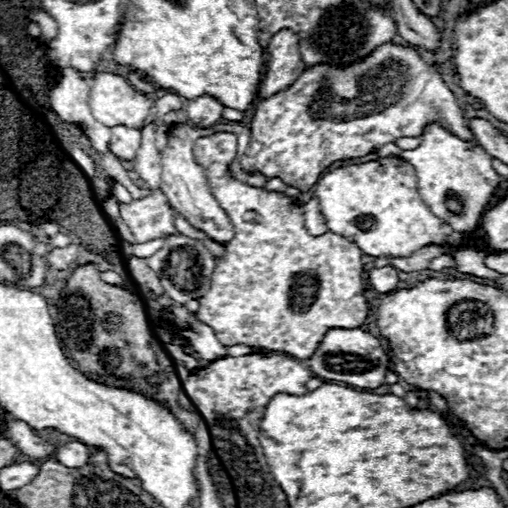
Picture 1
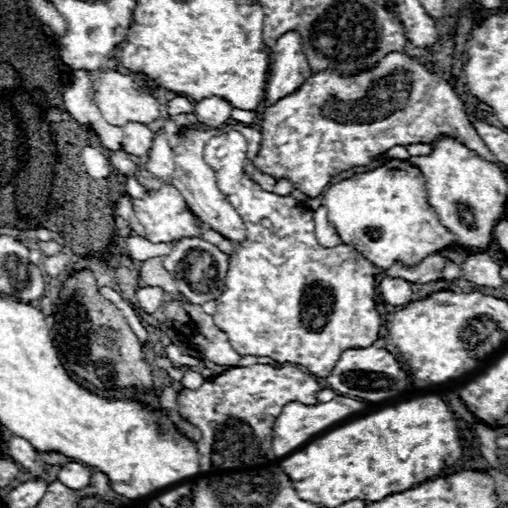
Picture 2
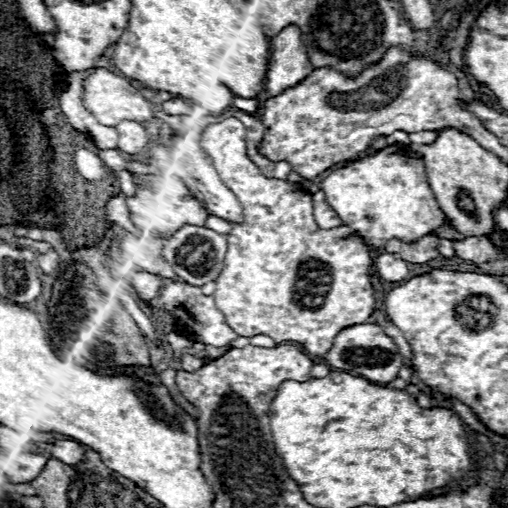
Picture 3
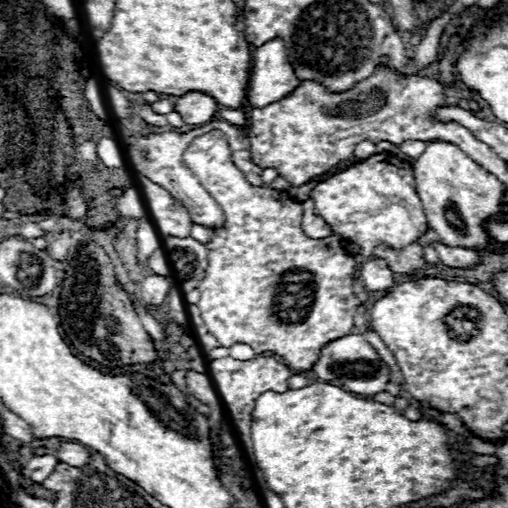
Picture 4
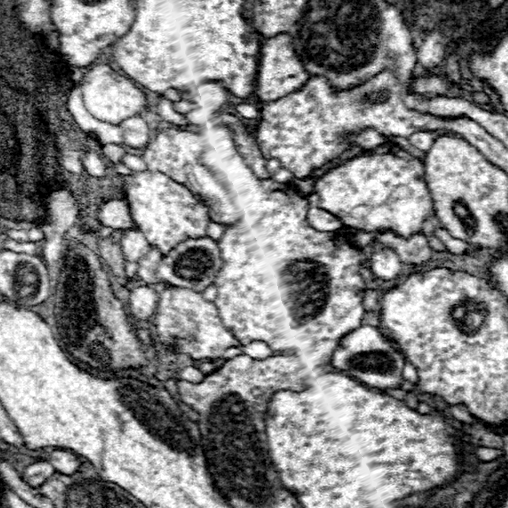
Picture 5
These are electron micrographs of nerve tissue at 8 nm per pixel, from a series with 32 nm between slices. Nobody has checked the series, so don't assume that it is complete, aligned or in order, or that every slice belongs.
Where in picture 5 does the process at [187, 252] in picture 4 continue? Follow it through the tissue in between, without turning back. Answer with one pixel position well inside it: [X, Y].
[194, 265]

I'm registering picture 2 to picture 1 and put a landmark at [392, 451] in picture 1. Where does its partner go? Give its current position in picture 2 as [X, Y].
[391, 429]

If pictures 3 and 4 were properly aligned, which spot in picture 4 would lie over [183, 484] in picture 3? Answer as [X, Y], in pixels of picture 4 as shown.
[191, 486]

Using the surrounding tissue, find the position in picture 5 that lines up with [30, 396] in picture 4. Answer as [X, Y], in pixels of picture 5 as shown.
[24, 404]

